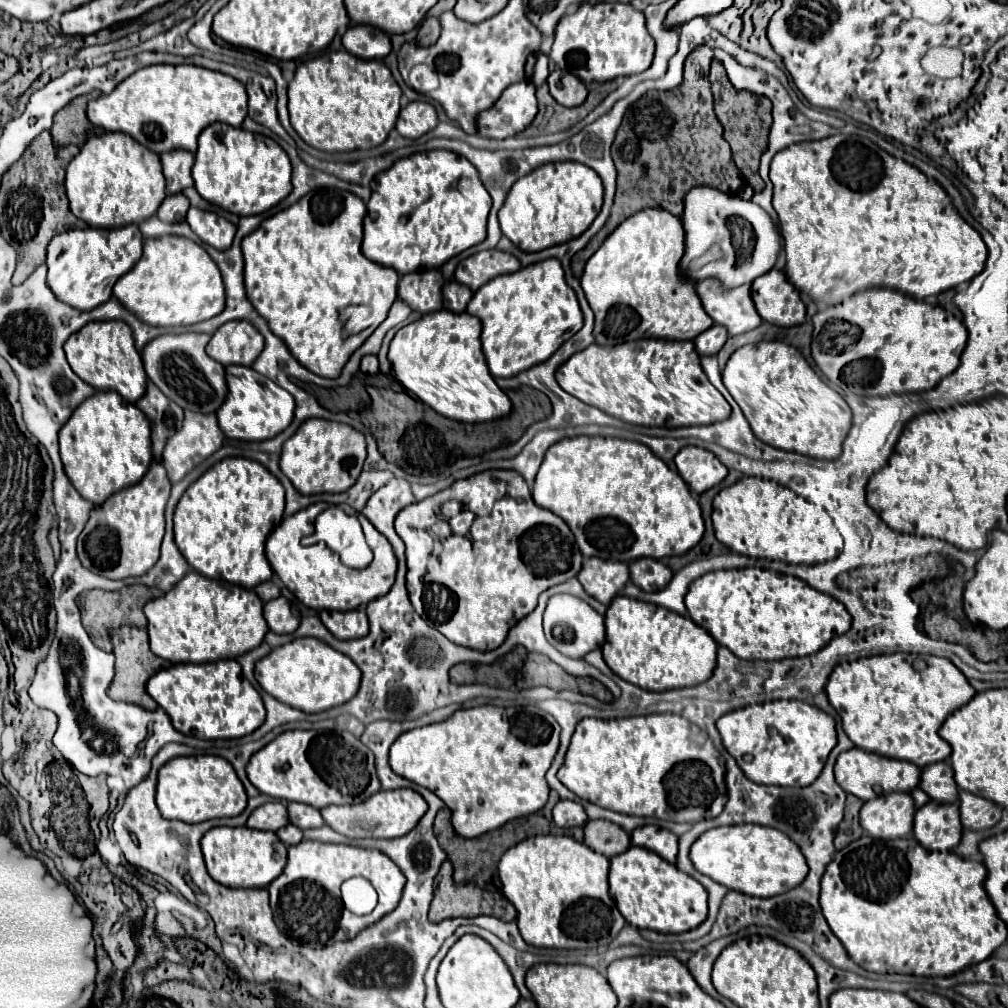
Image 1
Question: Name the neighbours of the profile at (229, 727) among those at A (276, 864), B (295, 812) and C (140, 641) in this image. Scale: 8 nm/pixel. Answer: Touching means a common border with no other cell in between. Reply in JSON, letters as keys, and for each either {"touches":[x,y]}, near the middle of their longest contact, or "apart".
{"A":"apart","B":"apart","C":{"touches":[148,682]}}

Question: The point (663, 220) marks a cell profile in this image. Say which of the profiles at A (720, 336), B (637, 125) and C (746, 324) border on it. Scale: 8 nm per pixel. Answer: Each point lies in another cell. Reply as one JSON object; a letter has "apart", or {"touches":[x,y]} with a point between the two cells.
{"A":{"touches":[703,331]},"B":{"touches":[651,207]},"C":{"touches":[702,305]}}

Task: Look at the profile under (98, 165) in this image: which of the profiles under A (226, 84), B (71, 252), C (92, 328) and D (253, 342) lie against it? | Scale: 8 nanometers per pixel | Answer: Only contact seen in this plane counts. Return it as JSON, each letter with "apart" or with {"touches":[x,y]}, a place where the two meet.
{"A":{"touches":[135,140]},"B":{"touches":[110,228]},"C":"apart","D":"apart"}

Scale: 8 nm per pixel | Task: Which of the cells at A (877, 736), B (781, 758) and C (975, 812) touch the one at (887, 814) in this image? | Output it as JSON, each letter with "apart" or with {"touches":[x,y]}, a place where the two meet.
{"A":"apart","B":"apart","C":"apart"}

